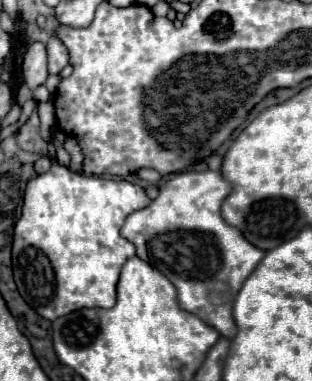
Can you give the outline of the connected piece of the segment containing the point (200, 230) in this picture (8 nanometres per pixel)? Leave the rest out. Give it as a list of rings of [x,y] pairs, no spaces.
[[[208,169],[202,173],[198,171],[176,173],[160,185],[160,193],[150,205],[128,215],[120,229],[120,235],[136,247],[136,255],[142,261],[150,263],[160,273],[164,273],[168,281],[172,281],[172,285],[178,291],[180,307],[200,317],[206,325],[214,327],[226,339],[232,339],[236,335],[236,323],[232,317],[236,291],[242,287],[246,277],[256,269],[256,265],[264,257],[264,251],[256,249],[254,245],[248,245],[248,241],[240,237],[240,231],[236,227],[230,227],[220,215],[220,205],[230,193],[230,189],[232,185],[228,185],[228,181],[224,181],[224,177],[218,171]]]

